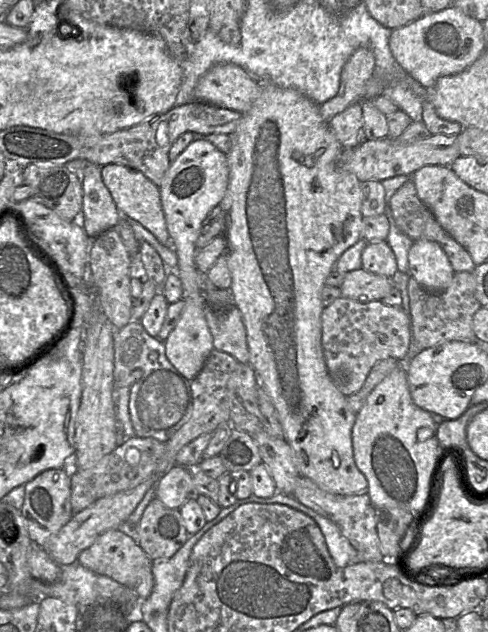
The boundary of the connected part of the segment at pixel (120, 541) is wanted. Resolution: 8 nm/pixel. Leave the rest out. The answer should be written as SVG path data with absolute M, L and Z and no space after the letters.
M118 529L104 532L89 548L80 553L77 563L128 587L142 600L148 598L153 590L153 561L137 544L133 534L125 534Z

